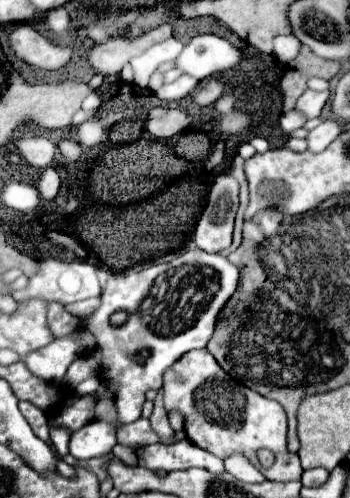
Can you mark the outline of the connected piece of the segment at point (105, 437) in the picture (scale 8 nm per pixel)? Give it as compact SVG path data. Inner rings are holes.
M92 421L90 425L84 425L82 429L74 431L70 439L70 455L74 455L76 459L104 457L112 451L114 445L116 445L114 427L102 421Z

